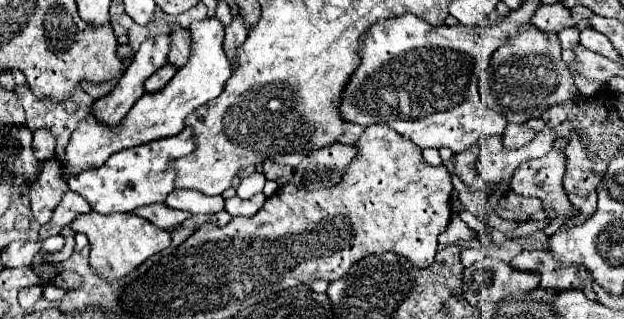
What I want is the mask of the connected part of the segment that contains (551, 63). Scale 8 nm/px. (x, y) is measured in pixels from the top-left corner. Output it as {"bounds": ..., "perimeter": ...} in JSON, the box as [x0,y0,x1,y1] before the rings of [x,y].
{"bounds":[479,24,579,124],"perimeter":[[[529,24],[521,26],[503,46],[499,46],[489,62],[489,68],[481,74],[479,94],[483,102],[505,116],[505,120],[525,124],[531,118],[539,118],[555,104],[573,100],[579,92],[573,78],[567,72],[567,64],[561,60],[561,46],[557,34],[539,32]]]}

